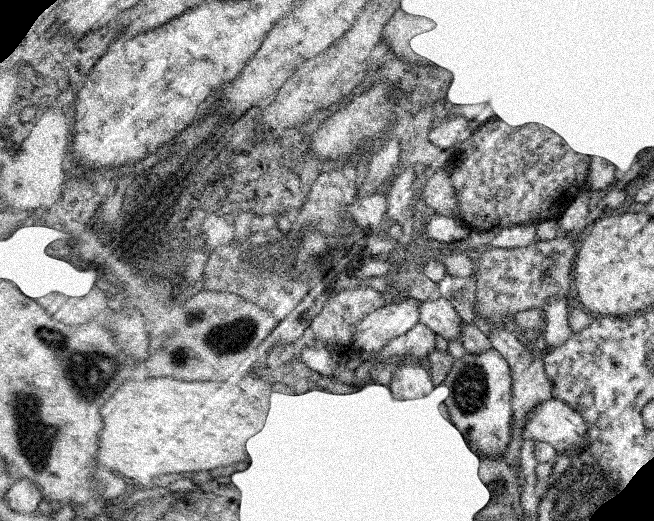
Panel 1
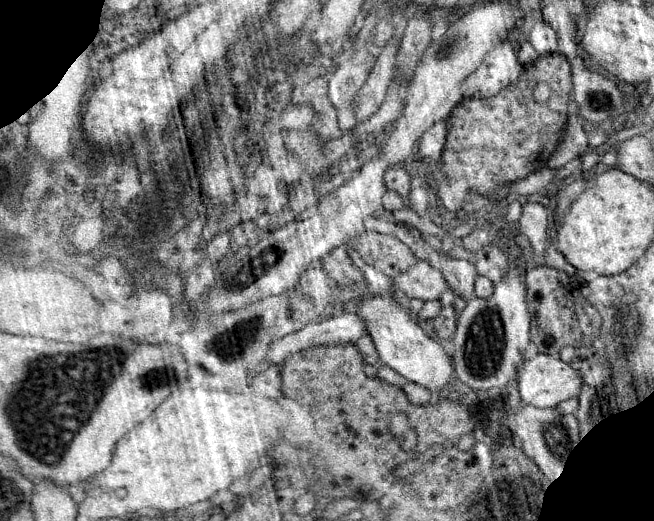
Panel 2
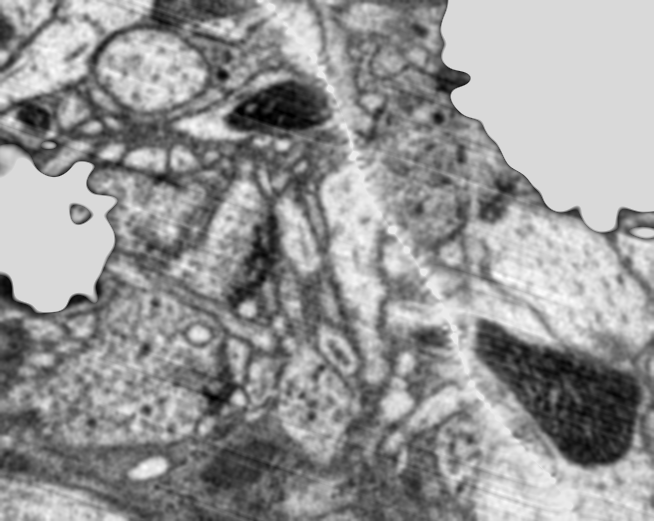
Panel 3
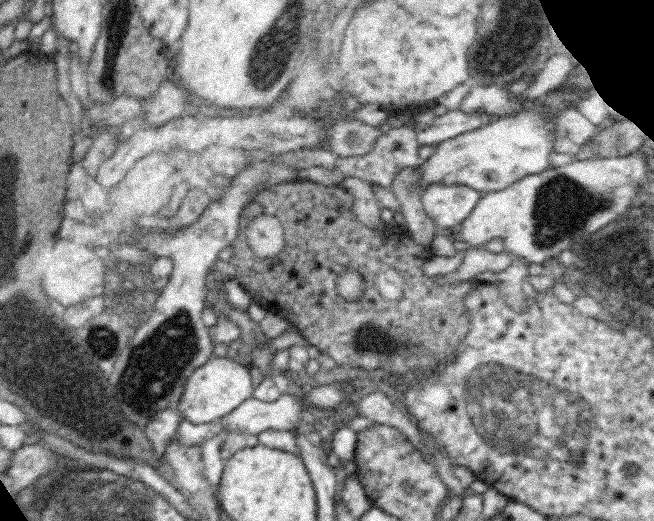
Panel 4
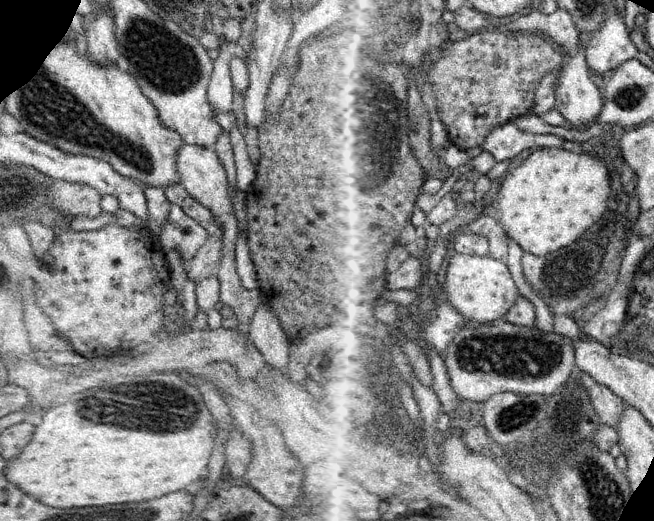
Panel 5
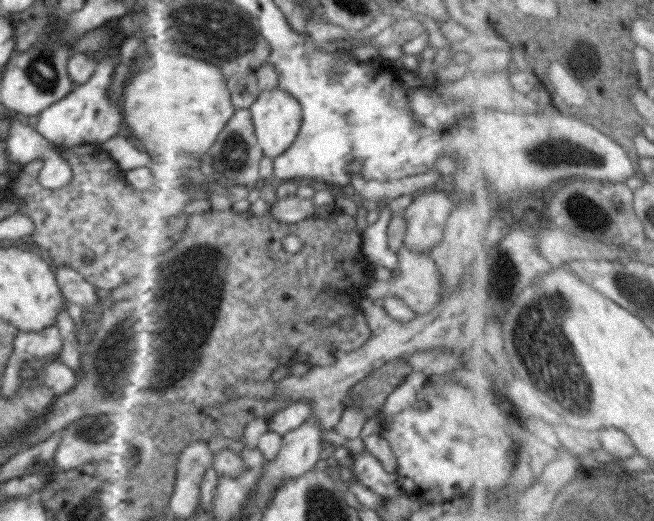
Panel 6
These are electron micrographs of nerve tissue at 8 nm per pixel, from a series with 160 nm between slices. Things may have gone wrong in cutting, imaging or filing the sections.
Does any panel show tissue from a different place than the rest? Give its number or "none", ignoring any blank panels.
none

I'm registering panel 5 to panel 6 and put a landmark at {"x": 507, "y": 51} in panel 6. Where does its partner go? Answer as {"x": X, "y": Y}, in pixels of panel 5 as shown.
{"x": 410, "y": 511}

